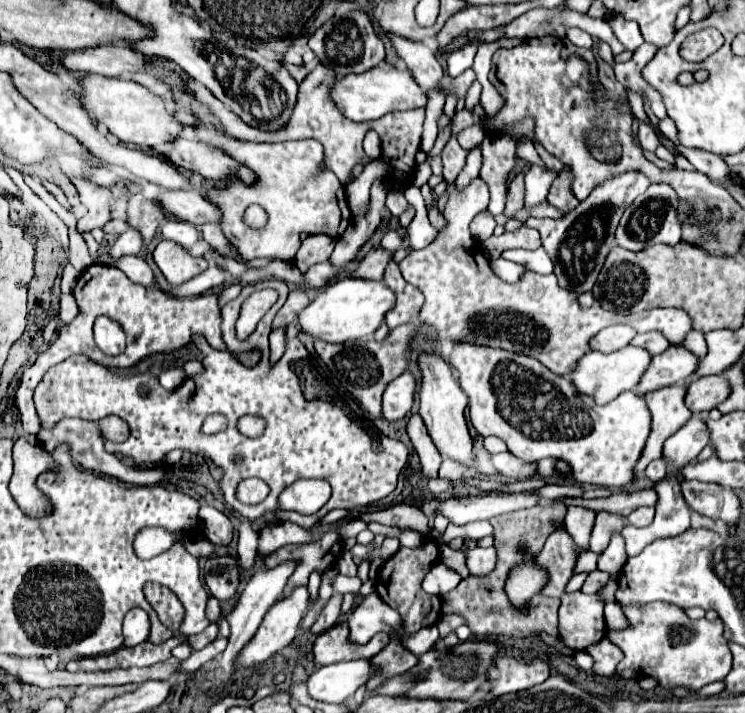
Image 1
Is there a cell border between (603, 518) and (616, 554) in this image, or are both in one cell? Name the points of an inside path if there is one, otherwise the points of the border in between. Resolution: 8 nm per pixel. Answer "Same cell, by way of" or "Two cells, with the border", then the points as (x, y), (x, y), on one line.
Two cells, with the border (599, 556), (610, 546), (610, 541), (612, 540), (612, 537), (615, 534), (621, 534)

